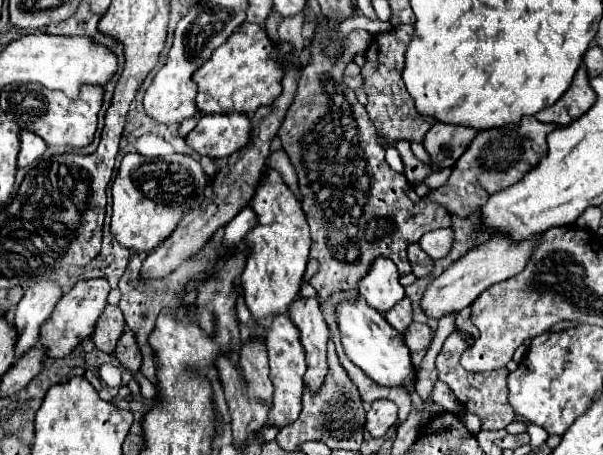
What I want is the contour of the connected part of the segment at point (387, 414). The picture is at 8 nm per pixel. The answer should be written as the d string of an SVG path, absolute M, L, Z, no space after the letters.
M378 400L366 414L366 428L374 438L382 438L390 426L396 426L396 404L390 400Z

